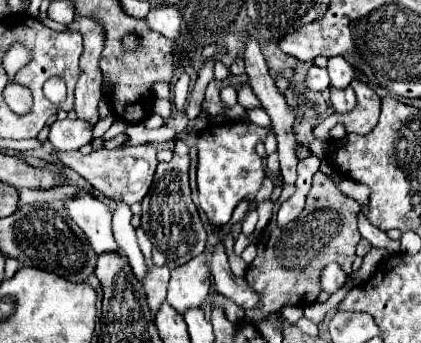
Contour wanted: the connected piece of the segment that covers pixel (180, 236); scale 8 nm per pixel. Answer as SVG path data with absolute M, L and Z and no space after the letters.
M178 141L174 147L174 157L168 163L158 163L154 183L150 193L142 199L142 229L148 233L154 251L152 261L154 265L166 265L168 269L176 269L190 261L192 257L200 255L206 249L208 233L200 221L198 209L192 203L190 183L188 183L188 147Z

